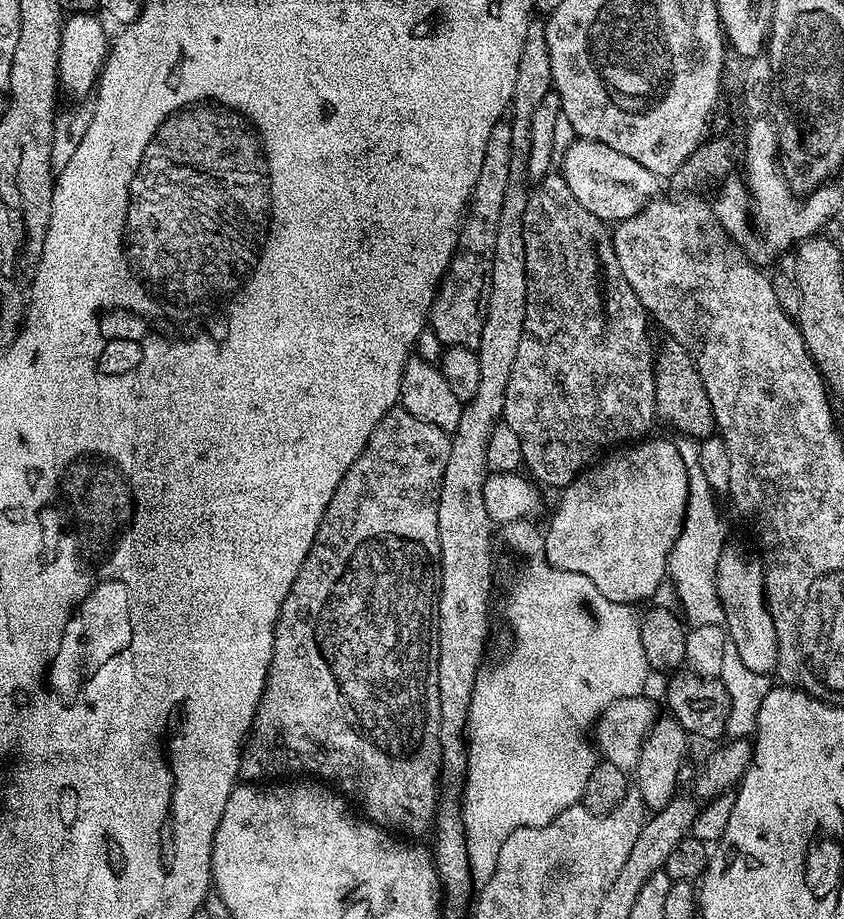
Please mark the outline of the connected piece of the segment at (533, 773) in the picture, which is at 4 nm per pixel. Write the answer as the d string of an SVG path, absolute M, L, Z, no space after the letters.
M519 520L513 524L503 525L504 540L516 552L521 552L528 561L524 564L524 569L516 576L516 581L512 584L512 589L508 592L508 597L504 600L504 620L508 623L508 628L512 631L512 649L508 652L508 657L501 664L496 664L492 669L485 671L479 677L474 686L474 698L470 698L470 714L468 715L468 773L464 776L462 785L462 803L460 806L460 816L464 819L464 833L466 834L466 850L468 851L468 861L472 871L472 883L482 886L494 874L496 863L498 862L498 850L502 850L502 842L514 830L519 828L541 828L546 826L562 810L570 806L580 804L583 798L583 791L586 790L586 782L590 778L591 771L594 770L598 761L598 752L590 739L597 717L604 712L606 706L610 706L614 701L631 696L641 695L645 691L644 683L650 676L650 669L647 664L646 654L643 653L642 640L639 637L639 626L641 617L637 609L630 604L619 604L610 602L602 598L602 594L586 578L586 574L574 574L573 572L563 572L552 567L546 559L546 540L538 529L528 520Z

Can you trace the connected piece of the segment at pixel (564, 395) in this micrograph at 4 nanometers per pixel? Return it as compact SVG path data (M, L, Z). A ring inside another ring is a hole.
M549 174L539 177L540 184L529 191L524 215L524 237L526 238L526 278L528 279L528 297L526 298L526 326L522 334L522 346L518 346L518 358L514 358L514 370L510 374L510 382L506 386L506 402L504 403L503 423L514 434L518 434L518 442L522 442L524 455L523 467L530 473L533 481L541 485L549 484L555 490L563 490L577 479L576 475L595 458L599 452L607 453L617 446L639 441L647 437L652 423L657 423L656 414L656 370L654 367L654 351L652 340L648 337L650 317L644 311L642 302L638 302L638 294L622 278L622 270L618 266L618 258L614 254L614 246L609 229L604 221L578 202L570 192L570 187L560 174Z

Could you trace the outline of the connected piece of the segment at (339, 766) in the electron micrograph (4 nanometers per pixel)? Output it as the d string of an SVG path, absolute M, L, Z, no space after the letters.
M399 406L385 414L382 422L374 426L374 434L370 434L370 442L366 442L364 453L350 466L338 486L334 490L334 498L330 498L330 506L326 506L326 514L320 523L318 534L312 543L310 554L298 570L298 578L294 578L294 586L290 594L286 596L286 602L282 604L278 622L276 623L276 634L274 636L274 650L272 651L272 662L268 671L264 694L260 699L260 705L256 711L256 717L252 723L252 730L244 746L244 755L240 757L240 775L248 782L276 782L281 778L319 778L325 785L331 786L335 791L343 794L357 809L361 808L363 815L382 829L393 834L399 834L404 838L420 838L424 831L431 829L436 816L438 793L440 786L440 763L442 762L442 746L440 745L440 715L438 714L438 622L436 611L438 610L438 598L440 597L440 539L438 538L438 498L442 486L442 474L446 474L446 458L450 458L450 436L449 433L438 430L438 426L430 426L430 422L422 422L414 418L404 408Z

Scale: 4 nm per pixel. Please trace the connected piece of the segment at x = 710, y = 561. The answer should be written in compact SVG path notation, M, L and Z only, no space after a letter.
M677 538L668 555L668 575L678 592L682 616L692 626L714 626L725 623L724 608L719 600L716 571L726 538Z

